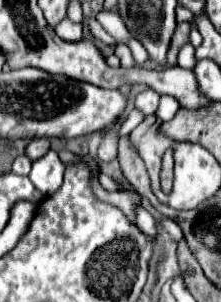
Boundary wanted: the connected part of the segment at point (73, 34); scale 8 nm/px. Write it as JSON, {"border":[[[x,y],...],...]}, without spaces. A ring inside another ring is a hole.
{"border":[[[63,19],[57,27],[55,27],[55,33],[57,37],[61,37],[63,41],[69,41],[69,43],[77,43],[83,39],[83,25],[81,23],[73,23],[69,19]]]}

